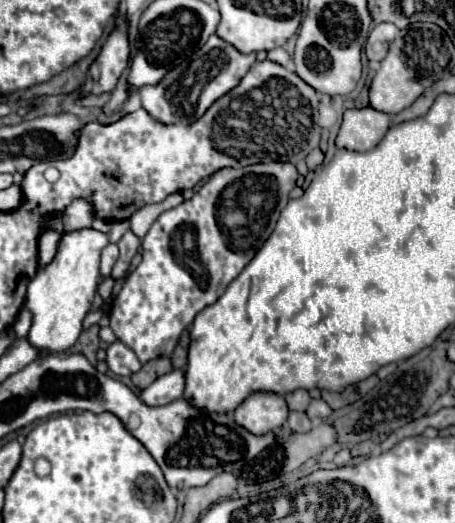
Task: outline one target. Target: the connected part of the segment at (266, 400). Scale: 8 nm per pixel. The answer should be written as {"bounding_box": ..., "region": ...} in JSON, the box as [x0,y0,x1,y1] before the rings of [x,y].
{"bounding_box":[234,393,288,435],"region":[[[252,393],[244,405],[234,411],[234,421],[252,435],[276,431],[288,419],[288,405],[274,393]]]}

